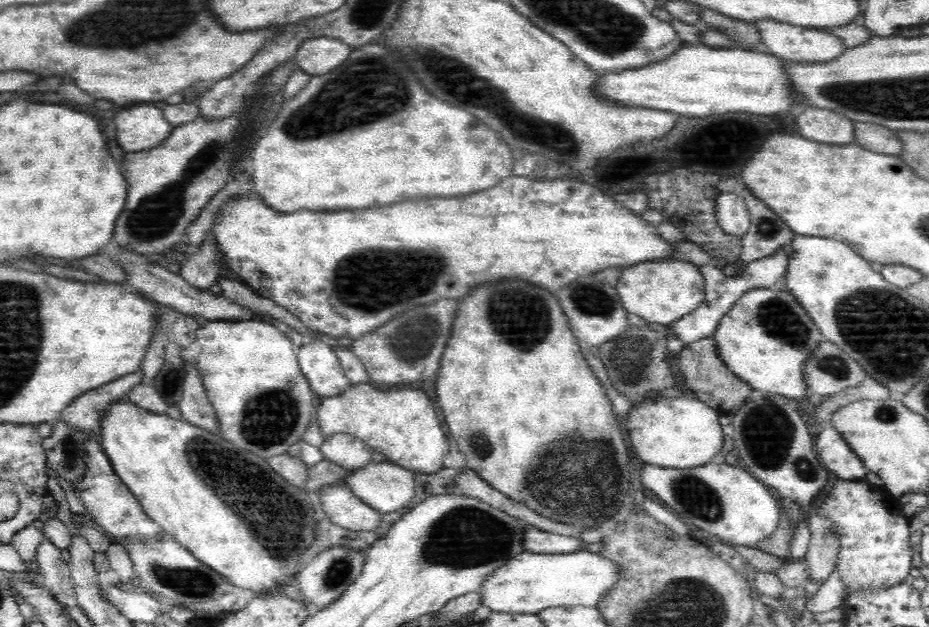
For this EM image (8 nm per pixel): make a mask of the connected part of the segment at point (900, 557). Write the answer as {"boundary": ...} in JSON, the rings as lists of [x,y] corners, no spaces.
{"boundary":[[[837,480],[830,494],[818,510],[822,515],[830,515],[840,527],[842,554],[837,565],[848,590],[904,580],[910,574],[912,552],[909,523],[896,499],[888,495],[887,490],[872,486],[868,481]]]}

